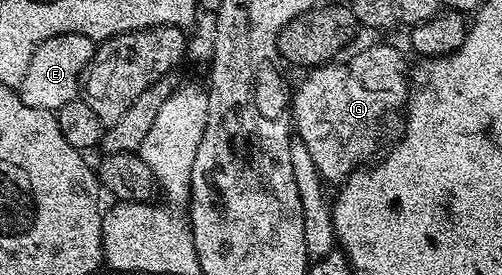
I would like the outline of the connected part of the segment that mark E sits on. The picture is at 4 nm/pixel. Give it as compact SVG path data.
M81 33L48 37L38 51L34 51L34 59L30 59L30 67L26 67L26 79L22 79L18 86L22 103L26 103L26 107L55 111L62 107L62 103L77 100L82 89L82 78L96 53L96 46L97 42Z

